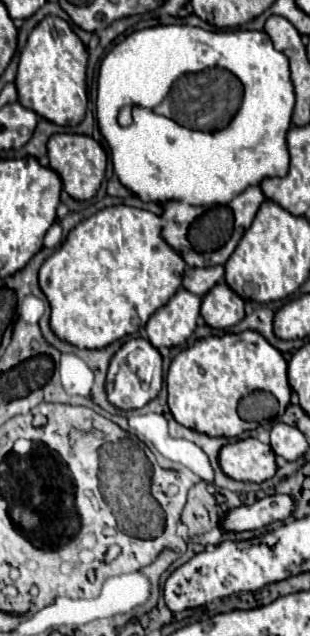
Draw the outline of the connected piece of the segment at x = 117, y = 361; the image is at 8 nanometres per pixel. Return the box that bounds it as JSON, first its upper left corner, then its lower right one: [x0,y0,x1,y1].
[108,338,162,410]

